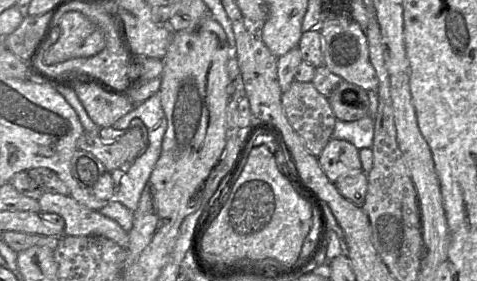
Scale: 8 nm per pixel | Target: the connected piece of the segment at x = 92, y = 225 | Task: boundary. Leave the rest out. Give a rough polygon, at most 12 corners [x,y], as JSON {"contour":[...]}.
{"contour":[[44,192],[41,213],[65,221],[66,236],[103,236],[127,248],[128,232],[70,195]]}

